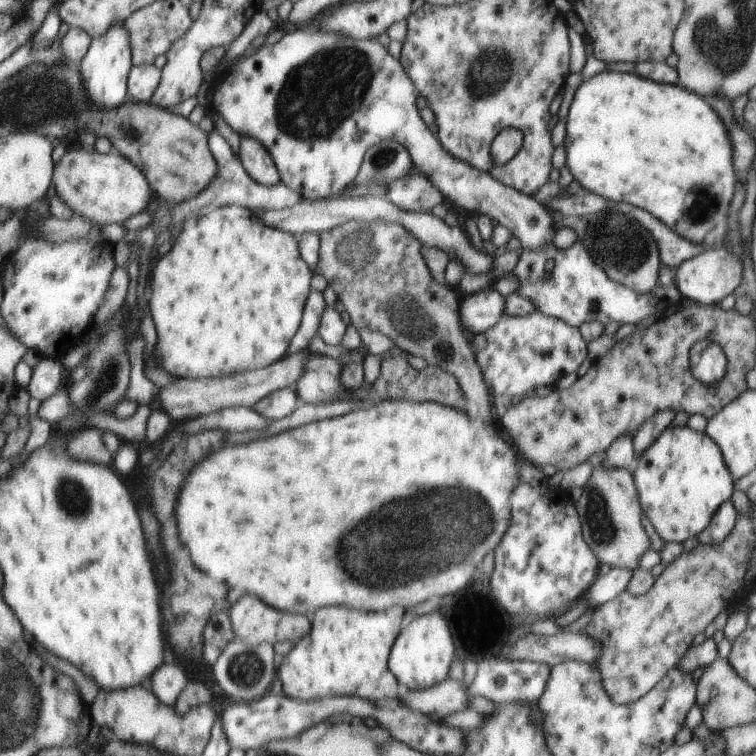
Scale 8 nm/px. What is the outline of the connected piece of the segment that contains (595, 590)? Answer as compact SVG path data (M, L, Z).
M611 567L607 574L604 574L590 586L588 592L583 594L586 604L593 607L604 605L605 602L616 598L620 593L627 590L628 583L634 574L634 570L628 568Z

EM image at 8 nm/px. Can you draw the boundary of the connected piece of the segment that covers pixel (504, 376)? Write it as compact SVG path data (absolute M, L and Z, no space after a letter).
M538 309L528 316L504 314L495 326L482 332L487 344L476 353L482 378L485 378L492 395L511 396L518 400L524 397L524 392L536 386L550 386L560 378L574 374L588 356L586 342L578 329Z

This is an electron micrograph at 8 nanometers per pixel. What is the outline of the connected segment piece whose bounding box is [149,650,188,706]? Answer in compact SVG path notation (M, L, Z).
M169 650L166 664L160 666L158 676L154 676L149 683L158 698L168 706L177 706L188 682L186 670L179 663L175 663L176 659L176 654Z

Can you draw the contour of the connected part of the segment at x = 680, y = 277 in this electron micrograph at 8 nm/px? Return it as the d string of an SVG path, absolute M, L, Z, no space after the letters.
M716 246L686 260L673 273L681 298L686 297L699 305L713 305L733 294L740 286L742 270L744 268L738 256L728 252L724 246Z

